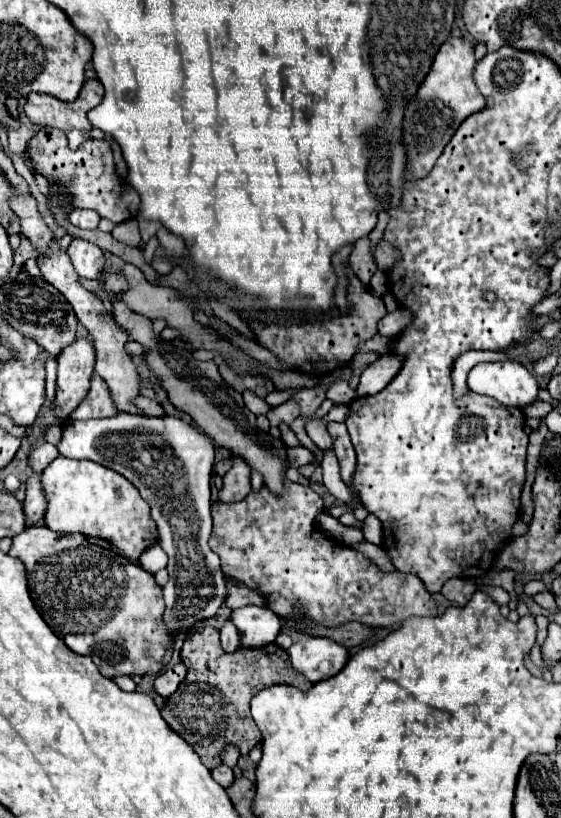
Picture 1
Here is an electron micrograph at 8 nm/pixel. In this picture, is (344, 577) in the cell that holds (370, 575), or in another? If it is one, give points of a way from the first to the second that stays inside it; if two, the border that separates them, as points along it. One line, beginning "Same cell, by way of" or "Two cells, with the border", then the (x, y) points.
Same cell, by way of (357, 575)

